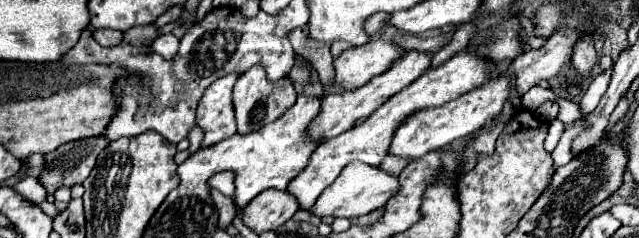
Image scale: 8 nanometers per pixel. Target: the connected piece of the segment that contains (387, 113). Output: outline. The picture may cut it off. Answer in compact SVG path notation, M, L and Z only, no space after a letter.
M472 48L470 50L460 50L454 58L450 58L440 68L426 70L410 86L406 86L404 90L394 94L390 100L386 100L362 124L356 124L352 130L348 130L348 132L328 140L328 142L322 142L314 150L314 154L312 154L310 162L306 164L306 168L296 178L292 178L292 182L286 186L286 192L292 194L298 200L300 210L308 210L310 206L314 206L314 202L322 194L322 190L328 188L350 162L360 160L364 164L378 166L382 162L382 158L386 156L386 152L388 152L388 142L392 140L392 130L396 130L396 126L408 114L412 114L416 110L422 110L422 108L428 108L428 106L440 106L444 102L450 102L452 98L458 98L460 94L466 94L468 90L474 90L474 88L482 86L488 78L488 72L490 72L490 64L484 62L482 58L478 58Z

